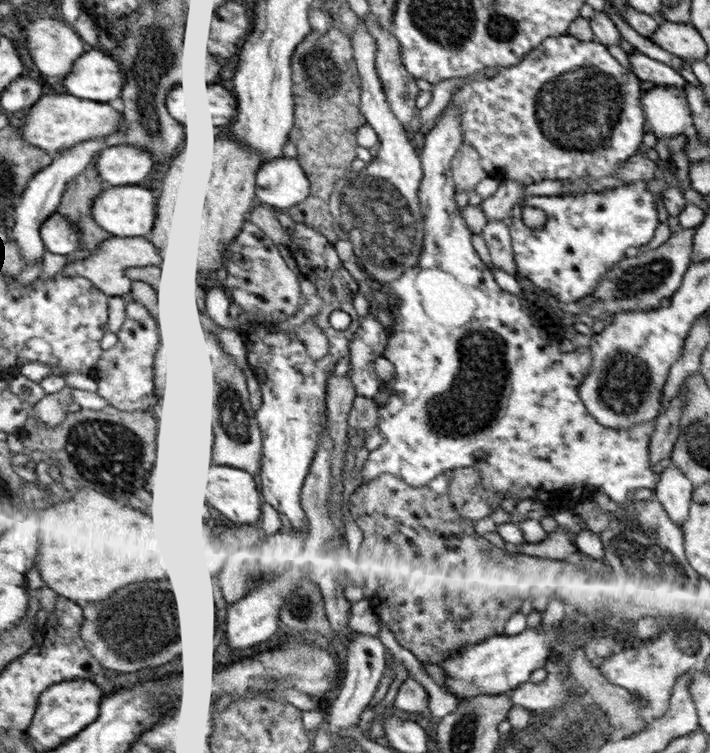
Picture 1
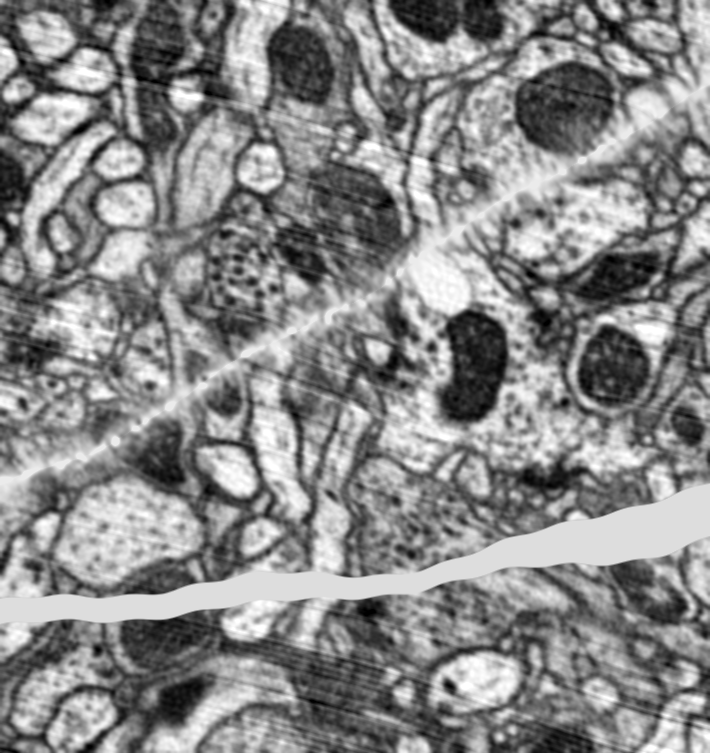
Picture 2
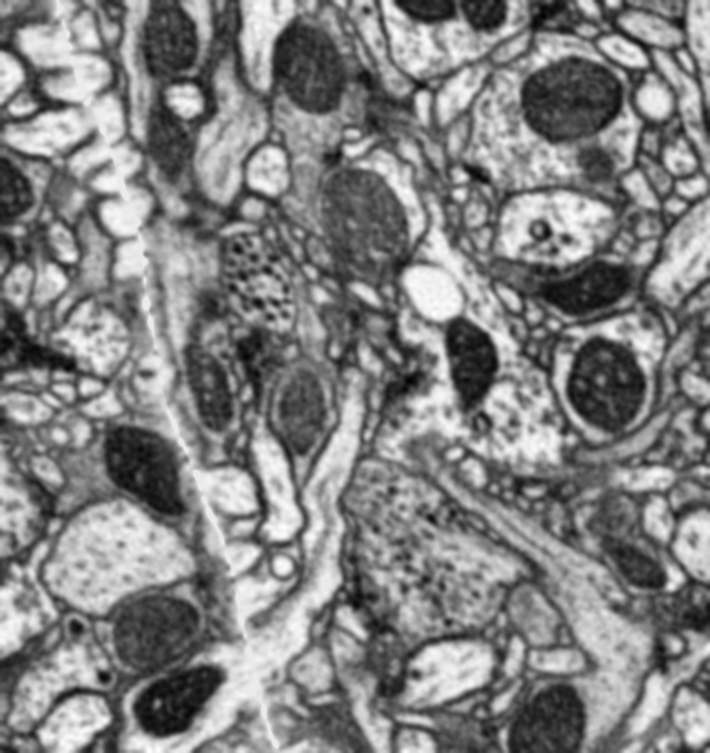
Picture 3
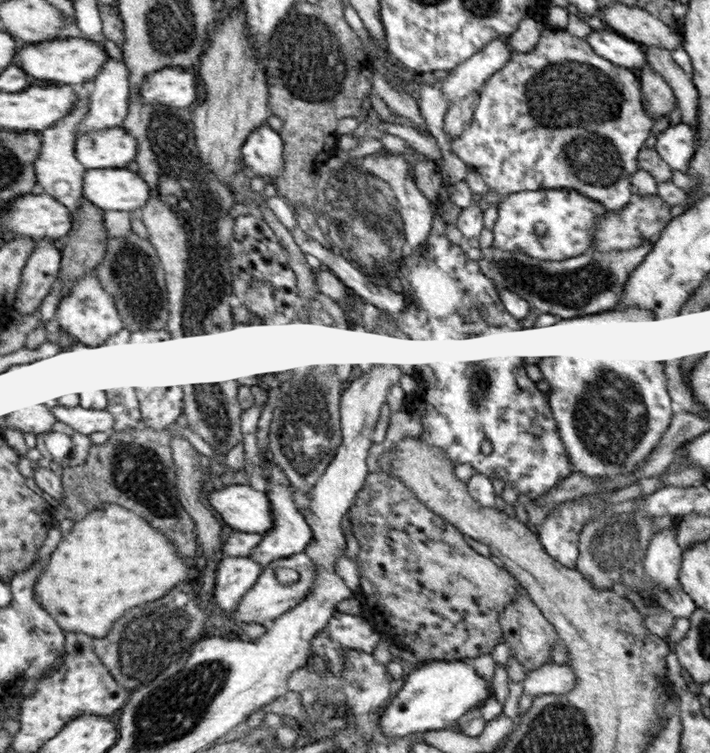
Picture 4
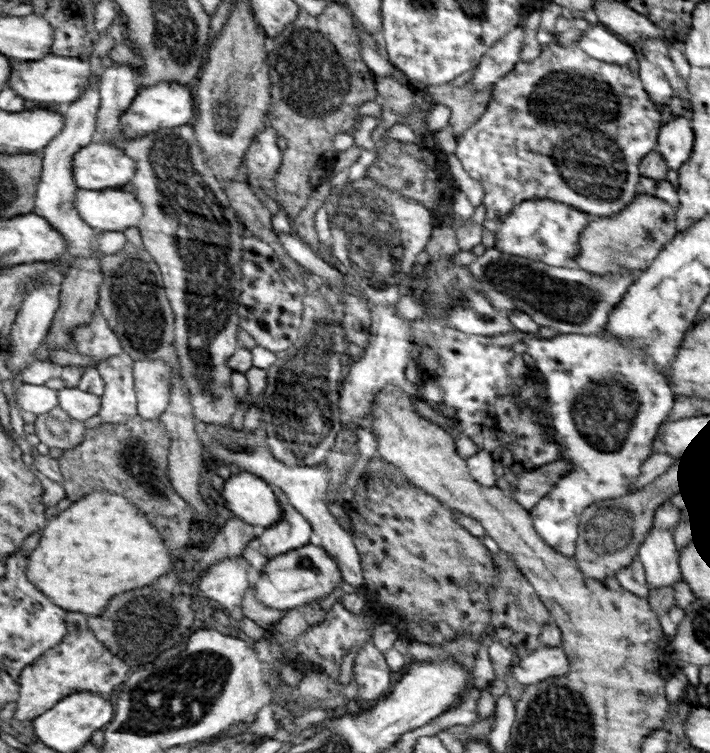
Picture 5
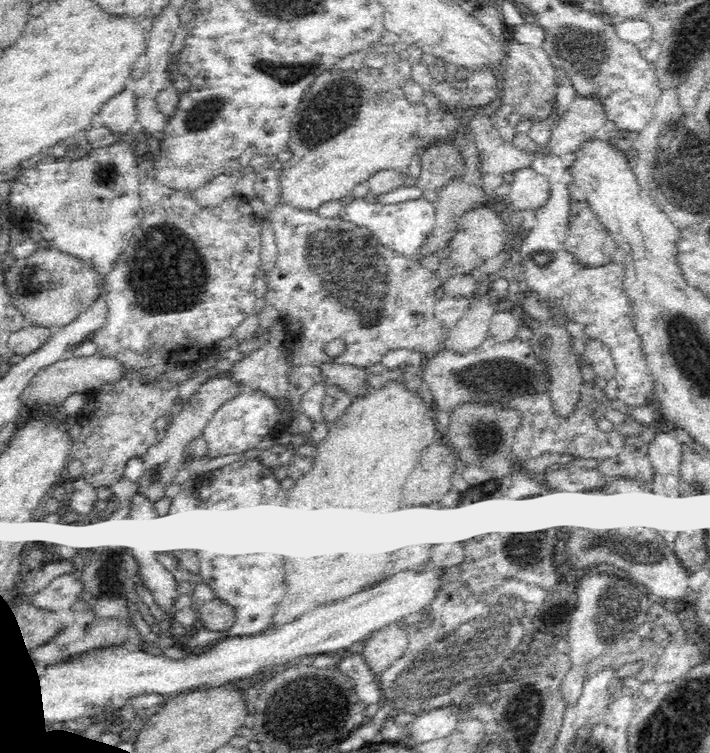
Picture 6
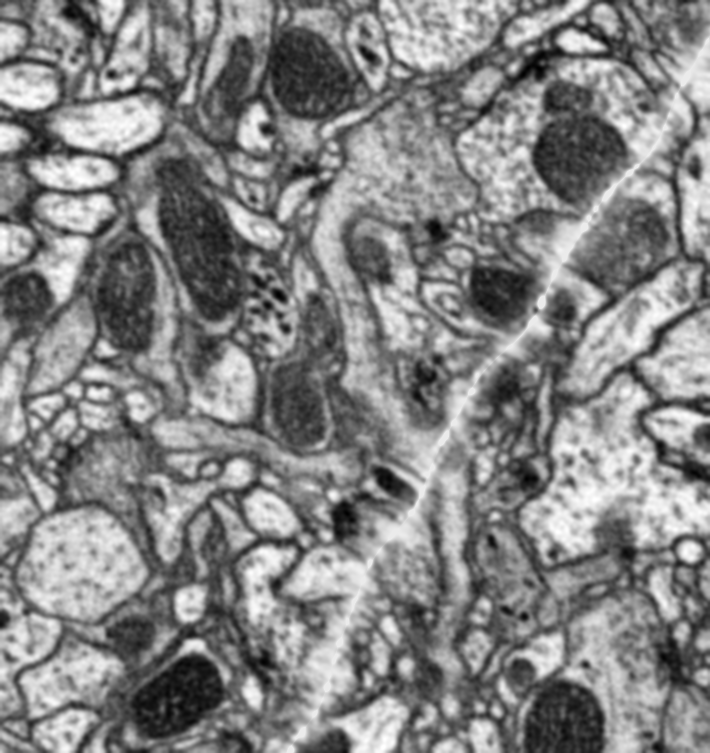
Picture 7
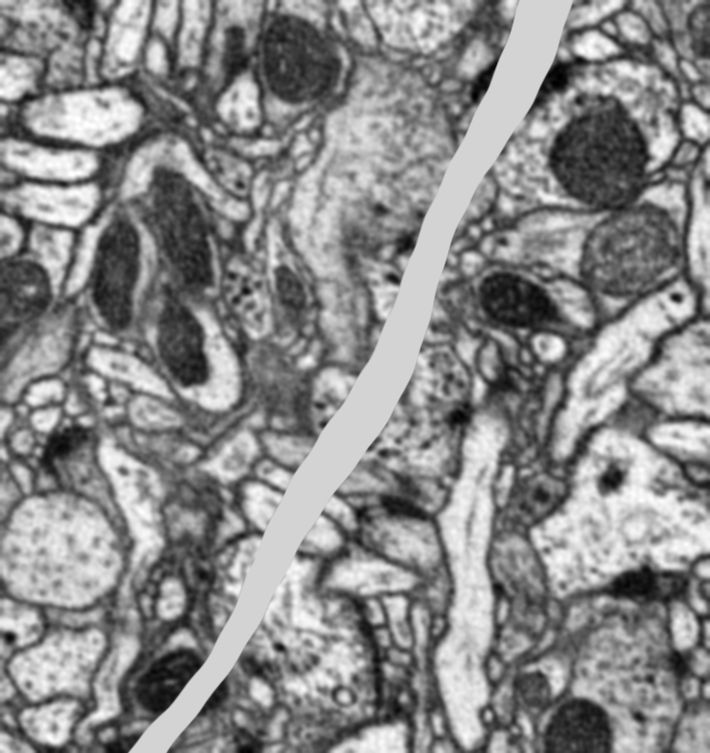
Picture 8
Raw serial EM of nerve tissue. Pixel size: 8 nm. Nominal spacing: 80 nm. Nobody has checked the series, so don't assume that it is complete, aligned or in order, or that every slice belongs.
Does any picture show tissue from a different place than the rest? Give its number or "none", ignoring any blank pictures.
6

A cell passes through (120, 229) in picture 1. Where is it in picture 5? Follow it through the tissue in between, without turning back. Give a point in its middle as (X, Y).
(116, 210)

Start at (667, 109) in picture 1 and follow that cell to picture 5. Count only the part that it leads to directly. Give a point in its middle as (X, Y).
(654, 79)

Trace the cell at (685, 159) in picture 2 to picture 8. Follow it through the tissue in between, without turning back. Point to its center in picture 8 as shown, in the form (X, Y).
(697, 123)

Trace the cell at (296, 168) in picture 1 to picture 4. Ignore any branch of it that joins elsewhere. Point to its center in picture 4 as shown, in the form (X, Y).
(265, 154)

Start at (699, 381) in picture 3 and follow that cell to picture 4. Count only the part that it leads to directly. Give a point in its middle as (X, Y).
(703, 237)

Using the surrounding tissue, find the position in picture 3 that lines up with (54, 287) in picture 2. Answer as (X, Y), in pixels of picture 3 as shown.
(65, 295)

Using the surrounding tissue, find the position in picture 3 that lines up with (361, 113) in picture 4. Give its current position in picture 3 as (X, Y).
(361, 122)

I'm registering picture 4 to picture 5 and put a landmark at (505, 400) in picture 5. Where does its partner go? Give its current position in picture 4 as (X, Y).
(507, 416)

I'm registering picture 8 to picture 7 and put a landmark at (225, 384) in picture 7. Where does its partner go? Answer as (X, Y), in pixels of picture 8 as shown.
(203, 366)

